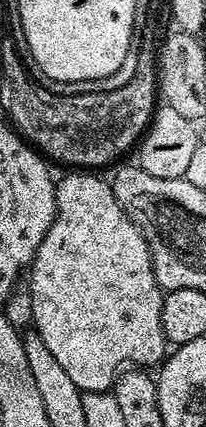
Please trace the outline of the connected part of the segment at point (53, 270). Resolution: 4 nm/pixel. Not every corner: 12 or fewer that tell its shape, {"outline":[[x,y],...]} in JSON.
{"outline":[[86,170],[28,269],[33,331],[85,392],[161,365],[148,242]]}

